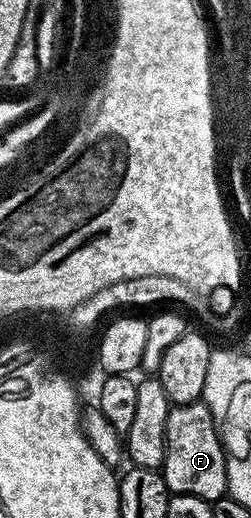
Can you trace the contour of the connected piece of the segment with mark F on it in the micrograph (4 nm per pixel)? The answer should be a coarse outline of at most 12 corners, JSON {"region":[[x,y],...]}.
{"region":[[203,401],[170,406],[165,483],[216,501],[225,446]]}

